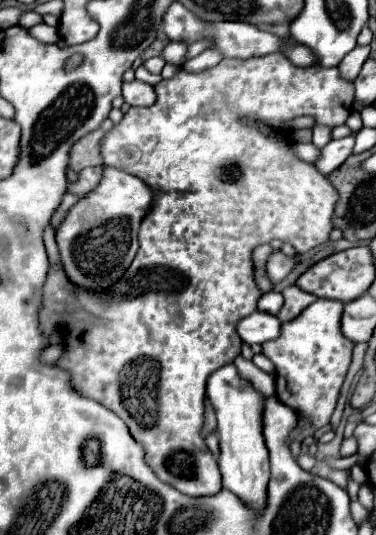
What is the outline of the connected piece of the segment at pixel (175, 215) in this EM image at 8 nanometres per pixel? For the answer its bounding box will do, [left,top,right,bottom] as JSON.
[40,54,354,498]

